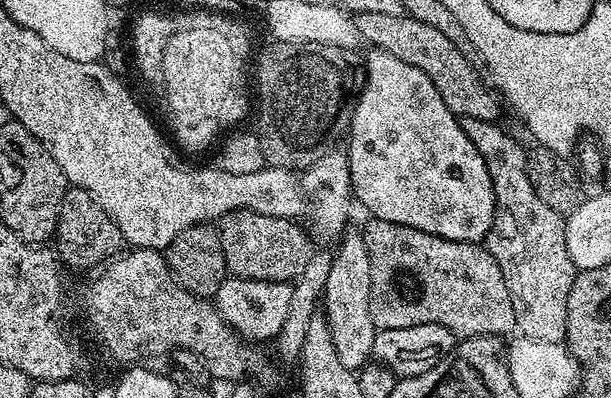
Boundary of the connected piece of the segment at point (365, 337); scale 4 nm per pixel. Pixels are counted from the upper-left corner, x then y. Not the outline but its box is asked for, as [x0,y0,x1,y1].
[330,232,375,370]

